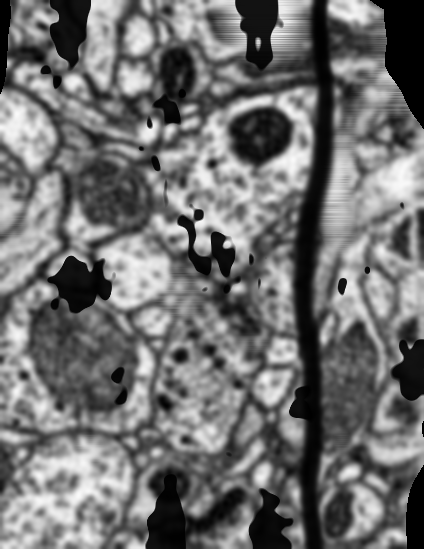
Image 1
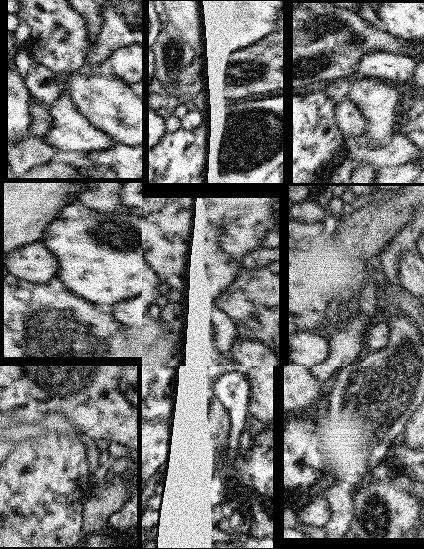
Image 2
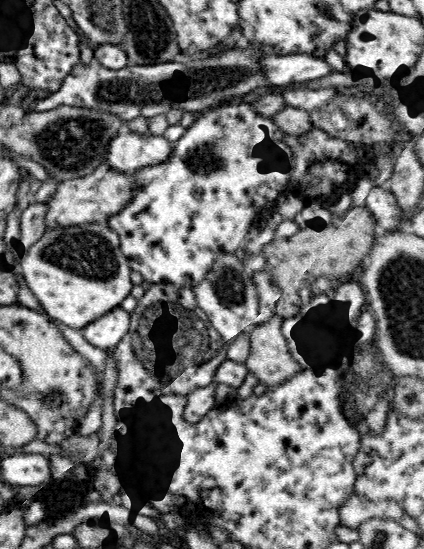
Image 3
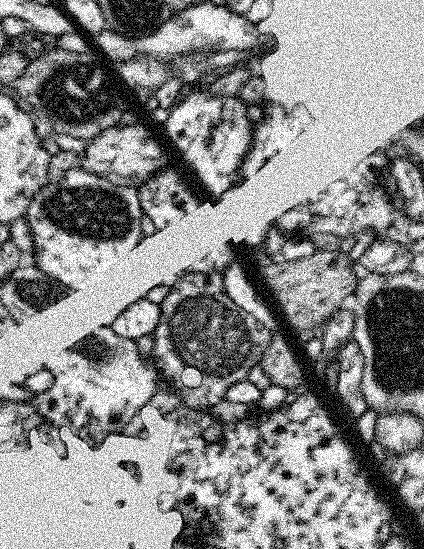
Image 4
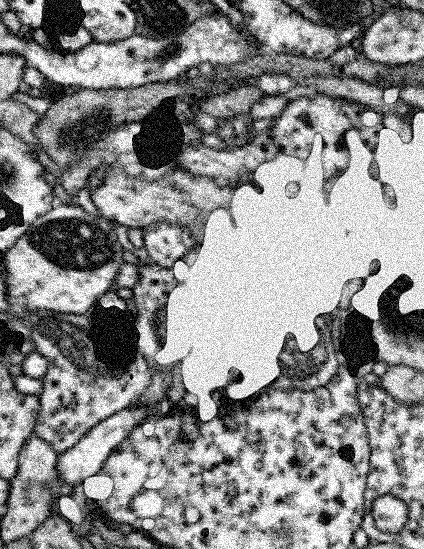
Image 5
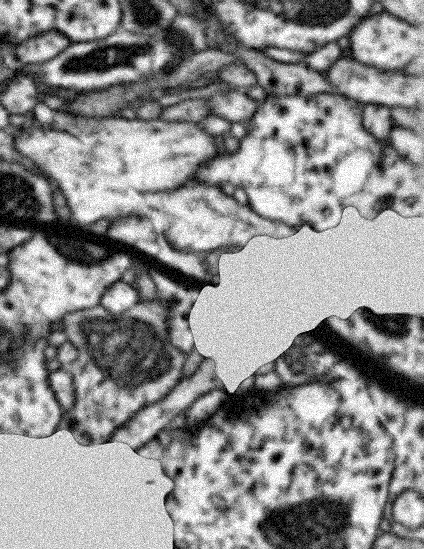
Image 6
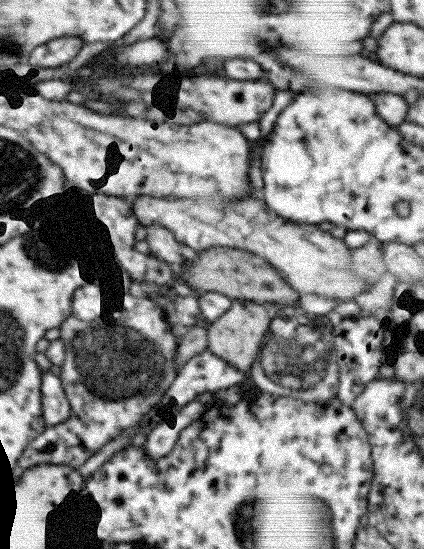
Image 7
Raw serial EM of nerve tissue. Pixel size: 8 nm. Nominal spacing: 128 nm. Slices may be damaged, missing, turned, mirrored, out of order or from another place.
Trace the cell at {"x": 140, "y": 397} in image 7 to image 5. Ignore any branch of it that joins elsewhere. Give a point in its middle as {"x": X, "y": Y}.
{"x": 93, "y": 372}

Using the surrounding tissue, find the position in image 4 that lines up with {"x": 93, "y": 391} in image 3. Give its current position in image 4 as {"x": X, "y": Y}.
{"x": 124, "y": 385}

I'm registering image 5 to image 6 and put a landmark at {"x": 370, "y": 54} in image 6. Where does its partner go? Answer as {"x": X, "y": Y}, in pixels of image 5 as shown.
{"x": 388, "y": 54}

